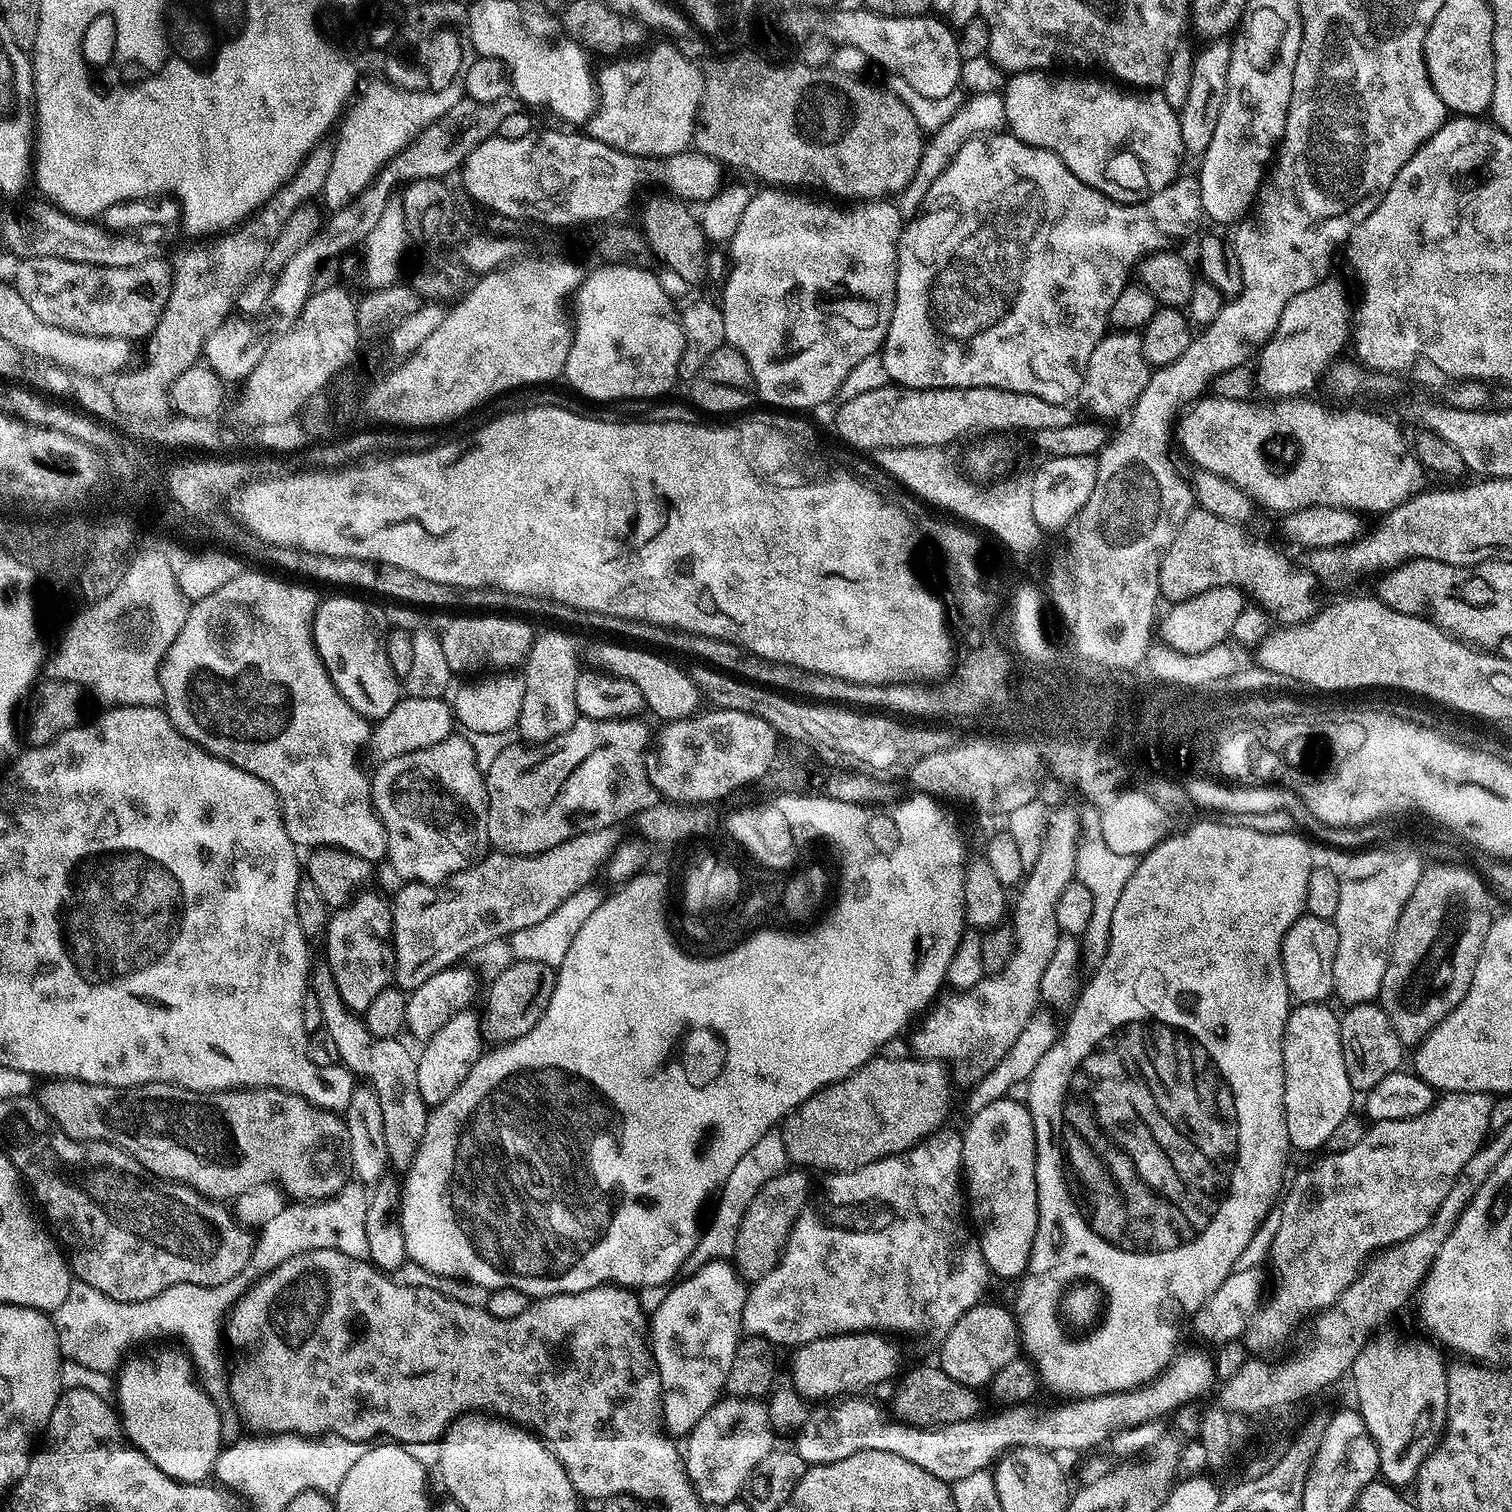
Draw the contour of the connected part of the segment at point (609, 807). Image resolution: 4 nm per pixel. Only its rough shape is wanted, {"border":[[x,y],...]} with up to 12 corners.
{"border":[[643,719],[516,743],[489,845],[533,856],[658,802]]}

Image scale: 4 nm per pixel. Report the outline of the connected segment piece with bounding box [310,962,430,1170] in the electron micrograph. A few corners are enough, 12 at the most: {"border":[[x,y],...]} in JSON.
{"border":[[326,962],[310,992],[340,1064],[382,1105],[393,1169],[412,1165],[430,1115],[418,1059],[370,1034]]}

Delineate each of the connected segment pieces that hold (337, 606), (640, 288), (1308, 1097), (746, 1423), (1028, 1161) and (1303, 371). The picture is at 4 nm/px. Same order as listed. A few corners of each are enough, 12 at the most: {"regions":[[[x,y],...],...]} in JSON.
{"regions":[[[362,601],[317,603],[312,636],[342,698],[370,722],[402,684]],[[648,268],[574,293],[563,379],[595,400],[677,383],[678,308]],[[1297,1003],[1284,1027],[1288,1143],[1323,1149],[1353,1115],[1340,1016]],[[728,1396],[686,1437],[705,1505],[735,1501],[777,1447],[763,1399]],[[1013,1098],[962,1128],[970,1220],[1019,1281],[1038,1230],[1036,1139]],[[1333,278],[1294,294],[1259,349],[1268,398],[1300,398],[1354,332]]]}

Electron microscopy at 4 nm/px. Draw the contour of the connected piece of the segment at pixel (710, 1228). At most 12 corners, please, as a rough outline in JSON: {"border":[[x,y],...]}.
{"border":[[777,1129],[750,1146],[718,1194],[710,1224],[679,1269],[693,1276],[735,1255],[751,1199],[787,1171]]}

